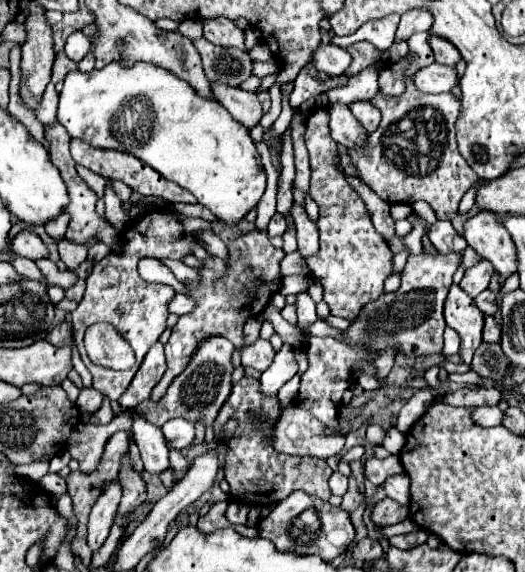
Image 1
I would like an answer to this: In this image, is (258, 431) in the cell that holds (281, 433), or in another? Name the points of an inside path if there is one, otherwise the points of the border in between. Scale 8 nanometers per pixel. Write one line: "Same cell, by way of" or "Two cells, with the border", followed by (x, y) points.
Two cells, with the border (281, 407), (277, 422), (274, 424), (274, 427), (271, 427), (269, 435), (269, 441), (271, 441), (274, 450), (287, 455), (316, 457), (326, 461)

